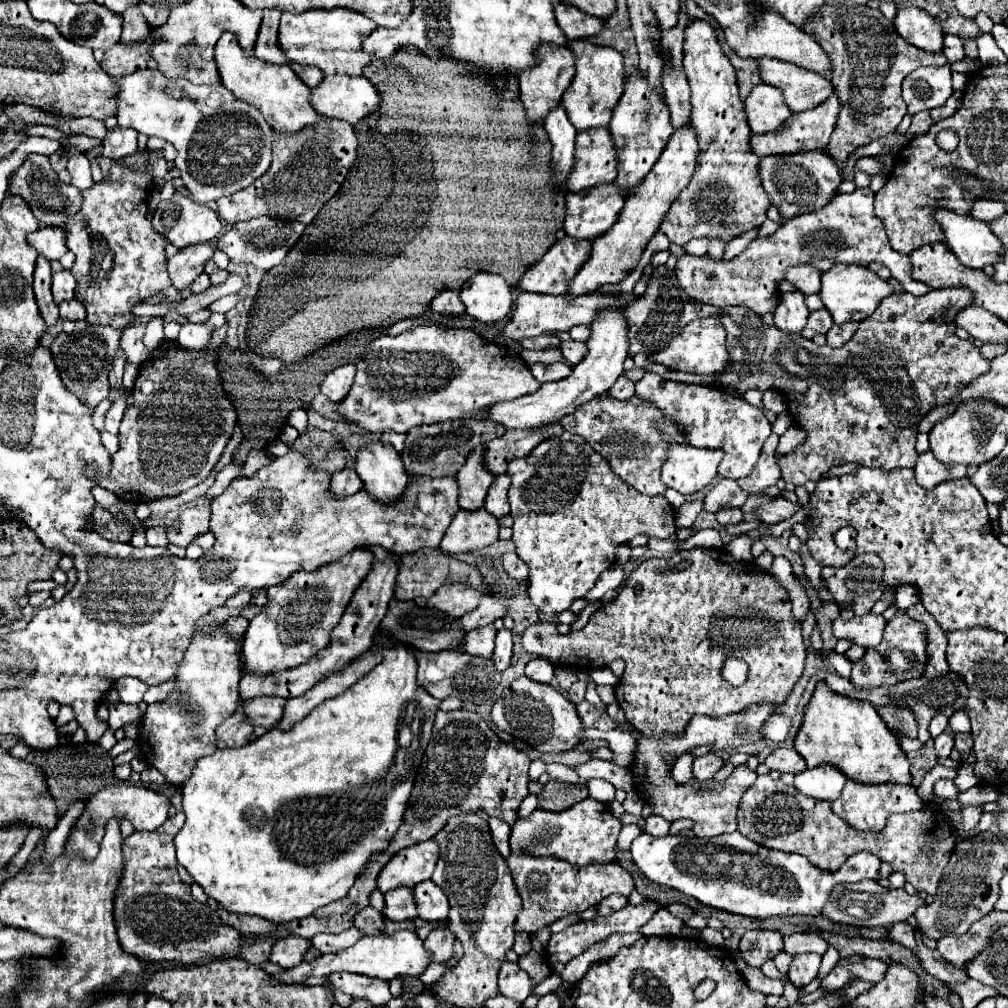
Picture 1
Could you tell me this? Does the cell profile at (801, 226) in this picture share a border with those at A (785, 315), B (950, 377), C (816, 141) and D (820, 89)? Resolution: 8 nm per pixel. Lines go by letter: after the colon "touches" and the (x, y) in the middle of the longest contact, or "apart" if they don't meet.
A: touches (778, 304)
B: touches (745, 307)
C: apart
D: apart

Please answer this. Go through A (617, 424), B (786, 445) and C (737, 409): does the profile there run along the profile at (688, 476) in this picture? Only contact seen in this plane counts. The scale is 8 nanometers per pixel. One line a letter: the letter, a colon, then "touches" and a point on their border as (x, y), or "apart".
A: touches (661, 467)
B: apart
C: touches (710, 448)

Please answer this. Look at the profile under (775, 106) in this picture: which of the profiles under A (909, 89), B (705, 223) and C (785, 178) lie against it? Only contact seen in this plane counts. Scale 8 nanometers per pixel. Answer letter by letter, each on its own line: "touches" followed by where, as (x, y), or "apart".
A: apart
B: touches (745, 117)
C: apart

